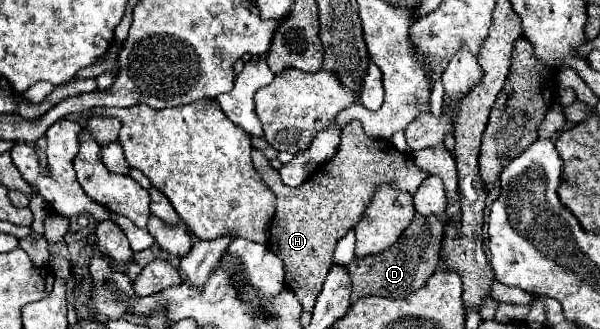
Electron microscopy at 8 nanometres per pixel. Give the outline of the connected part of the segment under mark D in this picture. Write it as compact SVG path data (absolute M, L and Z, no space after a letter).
M414 214L410 226L402 232L398 242L386 248L382 254L372 254L366 258L354 258L346 270L352 280L352 302L362 296L386 296L392 300L406 298L410 292L422 288L426 280L436 272L440 260L440 240L444 232L444 222L438 216Z

